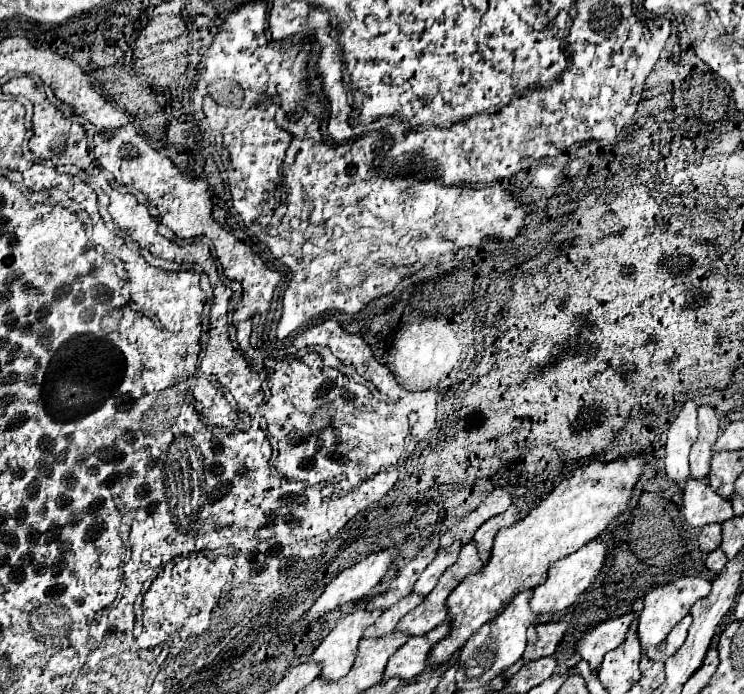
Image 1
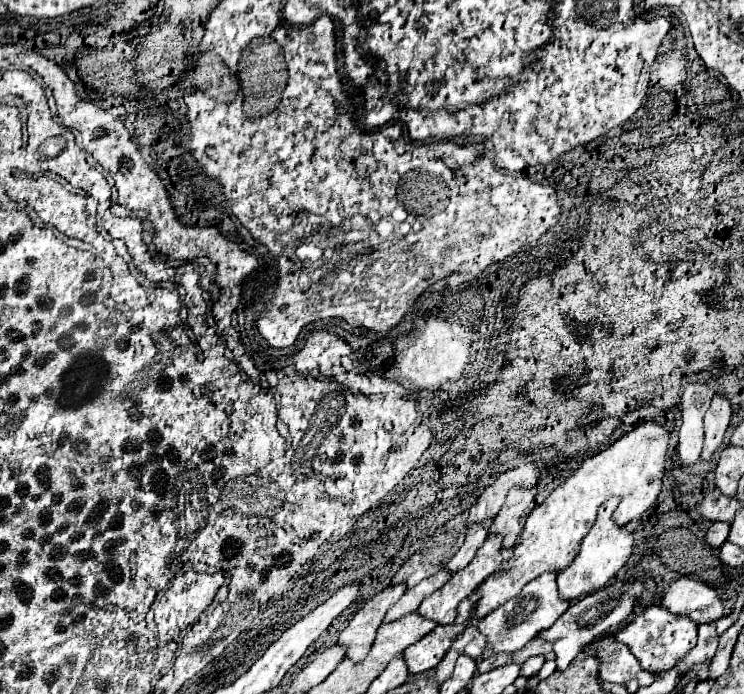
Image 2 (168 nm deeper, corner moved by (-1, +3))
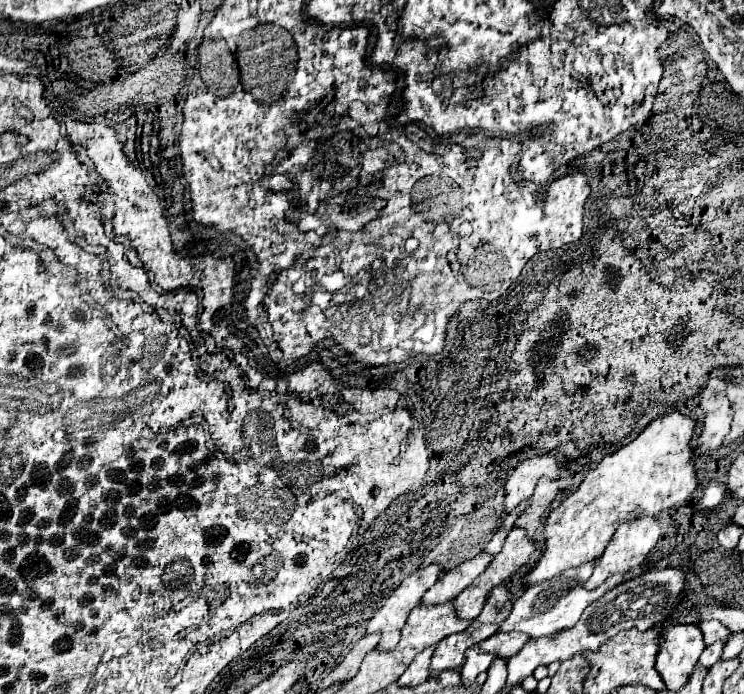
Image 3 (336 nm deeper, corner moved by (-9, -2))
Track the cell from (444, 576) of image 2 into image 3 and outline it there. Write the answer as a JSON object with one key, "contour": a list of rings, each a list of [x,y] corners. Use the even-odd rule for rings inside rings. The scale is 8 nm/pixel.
{"contour":[[[480,553],[474,559],[468,559],[460,563],[454,571],[448,571],[442,579],[438,579],[428,591],[426,597],[422,597],[420,605],[442,605],[452,601],[462,589],[466,589],[492,561],[490,555]]]}

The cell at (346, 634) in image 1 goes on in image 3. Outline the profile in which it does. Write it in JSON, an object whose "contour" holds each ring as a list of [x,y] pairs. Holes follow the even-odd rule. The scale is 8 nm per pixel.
{"contour":[[[428,565],[426,569],[406,577],[394,589],[388,601],[376,611],[376,615],[368,621],[366,633],[368,635],[380,633],[376,651],[390,651],[398,645],[402,623],[406,623],[410,609],[414,609],[420,603],[420,597],[436,583],[438,573],[440,573],[438,565]]]}

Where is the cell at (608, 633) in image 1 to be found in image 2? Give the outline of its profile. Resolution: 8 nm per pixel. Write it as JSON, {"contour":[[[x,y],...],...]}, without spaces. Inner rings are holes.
{"contour":[[[650,606],[646,608],[638,618],[634,618],[626,628],[616,632],[616,640],[624,642],[630,652],[638,658],[642,668],[646,672],[666,672],[674,668],[686,652],[690,652],[696,644],[696,630],[698,626],[686,618],[686,616],[674,616],[672,612],[666,612],[662,606]]]}

